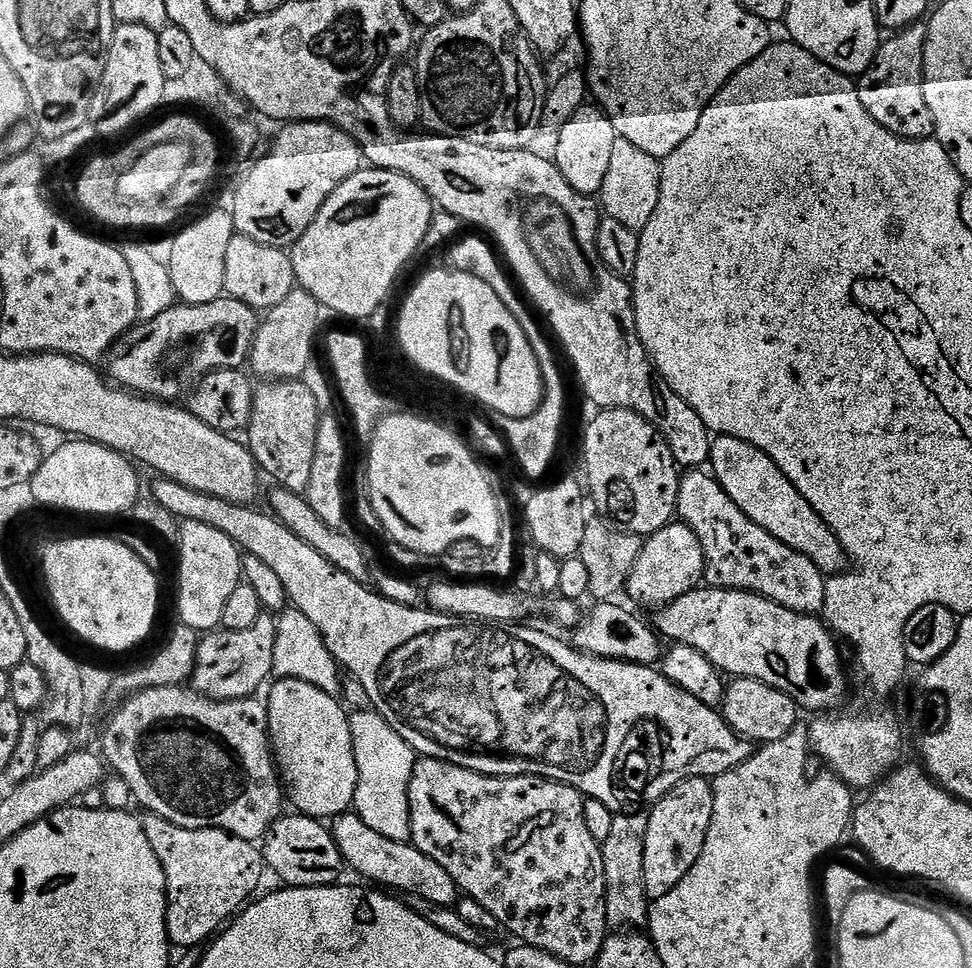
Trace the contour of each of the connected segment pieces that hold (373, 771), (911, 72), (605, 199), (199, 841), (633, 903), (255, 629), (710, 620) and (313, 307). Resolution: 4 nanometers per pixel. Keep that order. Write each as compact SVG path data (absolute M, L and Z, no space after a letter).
M353 711L348 718L358 770L354 811L370 830L378 830L382 838L406 844L412 838L408 787L418 754L394 731L390 722L382 718L382 714L367 711Z
M924 22L909 24L883 41L874 62L856 80L856 89L862 106L884 128L897 136L916 138L920 132L920 112L928 112L924 97L924 47L928 25Z
M618 138L610 154L606 182L602 182L598 189L598 200L601 205L608 203L612 196L617 196L612 202L616 208L617 221L629 226L638 234L643 233L644 229L651 225L654 214L660 210L660 165L661 161L657 157L646 154L646 150L638 150L634 142Z
M149 815L147 819L143 821L144 831L148 833L148 840L153 848L158 850L160 863L168 873L169 893L176 894L181 884L190 895L196 896L196 925L191 928L190 925L184 924L179 928L176 922L169 923L168 939L175 947L177 944L180 950L195 949L203 936L213 935L211 924L216 924L219 920L231 921L257 895L256 887L259 886L264 872L266 876L264 853L253 841L232 836L222 829L182 829L161 820L159 816Z
M641 810L631 814L614 815L614 827L610 838L602 842L604 849L604 877L606 878L606 918L609 929L643 929L648 922L650 901L644 881L644 851L646 850L646 826L648 812Z
M262 614L258 622L250 626L250 630L213 630L207 633L197 646L196 668L190 679L191 687L210 700L255 697L259 688L263 689L273 675L275 632L276 620L272 616L268 617L268 614Z
M701 586L664 605L655 616L654 627L665 641L698 650L715 668L729 677L766 682L786 693L801 709L809 708L816 712L812 714L831 713L839 709L836 707L848 696L844 664L836 649L837 637L819 615L803 616L800 612L786 610L786 606L778 606L778 602L753 592Z
M299 286L293 288L278 306L267 309L268 316L259 321L256 337L252 343L250 365L265 381L300 380L312 360L312 347L316 344L316 335L320 332L320 312L322 305L314 294Z

